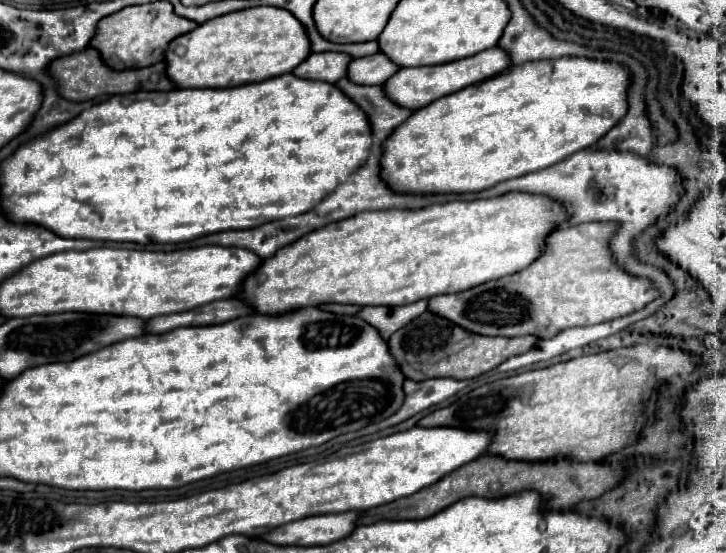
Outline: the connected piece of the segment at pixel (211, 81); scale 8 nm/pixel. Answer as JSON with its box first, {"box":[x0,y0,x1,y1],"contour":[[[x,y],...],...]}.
{"box":[165,7,309,89],"contour":[[[251,7],[221,15],[197,25],[193,31],[169,43],[165,63],[167,77],[177,89],[187,87],[235,87],[263,81],[293,71],[309,57],[309,39],[303,25],[285,9]]]}

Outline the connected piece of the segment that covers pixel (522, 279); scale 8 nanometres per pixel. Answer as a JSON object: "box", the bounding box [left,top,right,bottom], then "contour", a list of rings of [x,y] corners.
{"box":[427,223,659,339],"contour":[[[583,223],[559,229],[545,239],[545,253],[515,275],[481,283],[473,289],[439,295],[427,301],[427,311],[451,319],[465,331],[487,337],[535,335],[547,339],[569,327],[603,323],[629,315],[659,293],[653,283],[627,275],[613,261],[609,239],[615,233],[613,223]]]}

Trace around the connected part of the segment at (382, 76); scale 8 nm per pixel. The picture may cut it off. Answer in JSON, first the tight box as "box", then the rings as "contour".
{"box":[347,53,399,85],"contour":[[[375,53],[369,57],[351,59],[347,65],[347,79],[359,85],[379,85],[385,83],[399,67],[391,63],[383,53]]]}

